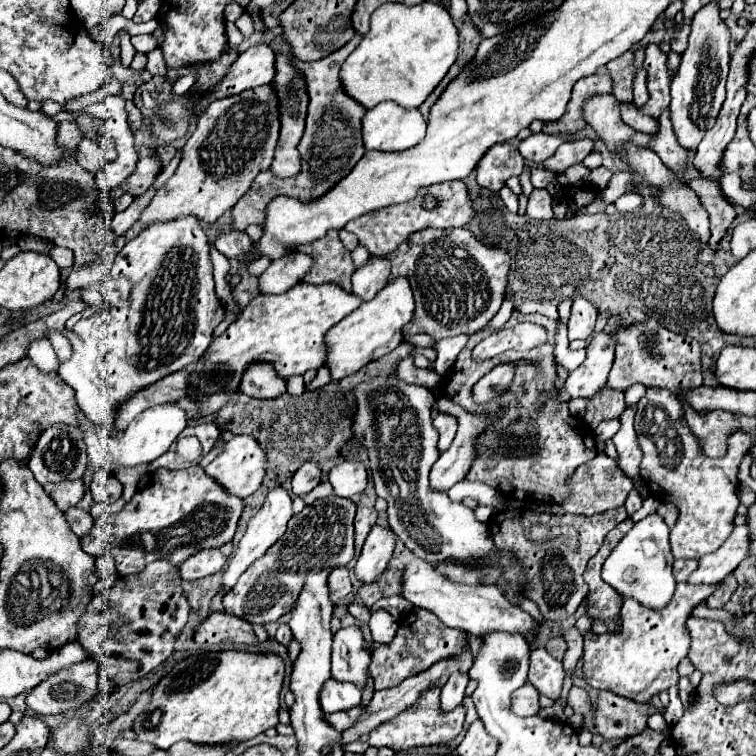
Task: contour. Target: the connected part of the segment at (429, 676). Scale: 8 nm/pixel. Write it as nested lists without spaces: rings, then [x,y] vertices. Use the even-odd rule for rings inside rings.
[[[468,648],[462,656],[458,656],[458,658],[448,658],[448,660],[440,660],[440,662],[436,662],[436,666],[424,670],[422,674],[416,674],[416,676],[406,678],[400,686],[394,686],[394,688],[388,688],[388,690],[376,690],[374,696],[372,696],[372,702],[366,706],[366,712],[358,718],[358,722],[356,722],[352,728],[344,730],[344,734],[342,734],[342,744],[354,742],[354,740],[358,740],[362,734],[368,734],[372,728],[380,726],[382,722],[388,722],[390,718],[394,718],[396,714],[400,714],[400,712],[406,710],[408,706],[412,706],[424,690],[428,690],[428,688],[432,688],[432,686],[440,686],[440,688],[442,688],[444,682],[448,682],[448,674],[468,672],[468,670],[472,668],[472,662],[474,662],[474,658],[472,658],[470,648]]]

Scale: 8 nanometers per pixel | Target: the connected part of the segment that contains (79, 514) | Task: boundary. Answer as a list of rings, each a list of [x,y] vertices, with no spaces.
[[[80,508],[66,510],[66,518],[68,518],[68,524],[70,524],[72,532],[78,538],[82,538],[84,534],[88,534],[88,530],[92,530],[92,526],[94,526],[94,518],[88,512],[80,510]]]

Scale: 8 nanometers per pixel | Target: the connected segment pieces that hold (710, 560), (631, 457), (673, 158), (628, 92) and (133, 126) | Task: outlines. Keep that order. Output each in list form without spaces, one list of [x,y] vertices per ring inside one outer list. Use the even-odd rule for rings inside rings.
[[[736,526],[730,538],[712,554],[698,560],[698,568],[690,574],[690,584],[714,584],[726,578],[734,568],[748,556],[750,548],[750,526]]]
[[[636,404],[628,406],[624,414],[620,416],[620,430],[612,436],[612,442],[618,450],[618,466],[636,482],[640,482],[640,462],[642,462],[642,450],[636,442],[634,432],[634,416],[636,416]],[[628,460],[628,462],[624,462]]]
[[[668,110],[660,116],[660,120],[662,120],[660,132],[656,136],[652,136],[650,150],[654,150],[662,158],[662,162],[674,174],[682,176],[684,170],[686,170],[686,162],[690,162],[690,156],[692,154],[676,142],[676,136],[674,136],[674,130],[672,130],[672,122],[670,122],[670,112]]]
[[[628,50],[620,58],[612,60],[606,66],[608,72],[610,72],[610,76],[612,76],[612,84],[614,84],[612,94],[620,102],[626,102],[626,100],[632,98],[632,80],[634,80],[634,72],[636,72],[636,68],[634,68],[632,62],[634,62],[634,52]]]
[[[132,100],[126,102],[126,110],[128,110],[128,126],[130,126],[130,130],[136,132],[136,130],[144,128],[144,116],[142,116],[142,112],[134,106]]]

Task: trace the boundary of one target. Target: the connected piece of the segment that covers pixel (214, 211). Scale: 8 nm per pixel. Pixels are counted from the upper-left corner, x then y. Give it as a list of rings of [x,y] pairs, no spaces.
[[[272,84],[244,90],[244,94],[234,94],[232,98],[220,98],[220,102],[212,102],[208,110],[200,116],[196,130],[184,144],[182,162],[176,168],[174,176],[166,182],[162,190],[158,190],[148,208],[142,212],[140,220],[146,222],[148,226],[154,222],[166,222],[192,214],[204,222],[216,222],[228,208],[232,208],[238,202],[240,196],[248,192],[252,178],[270,168],[278,136],[280,136],[280,100],[276,100],[276,90]]]

